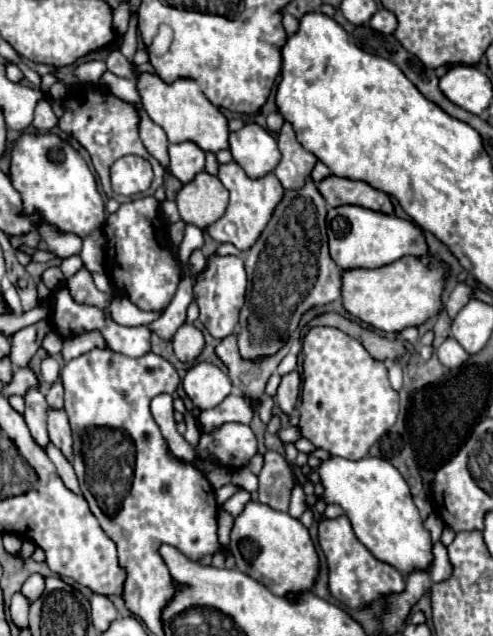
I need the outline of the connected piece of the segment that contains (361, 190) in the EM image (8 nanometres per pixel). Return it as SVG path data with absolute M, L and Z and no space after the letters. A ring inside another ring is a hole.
M331 175L325 181L321 181L317 189L329 207L359 205L377 213L393 215L393 203L389 195L379 189L373 189L371 185L363 181L351 181L351 179L341 179Z

